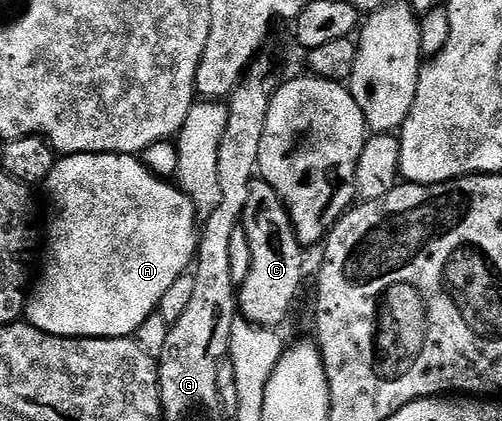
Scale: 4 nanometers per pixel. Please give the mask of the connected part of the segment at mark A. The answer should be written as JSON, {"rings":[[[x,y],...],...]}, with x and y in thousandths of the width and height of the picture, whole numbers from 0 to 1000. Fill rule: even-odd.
{"rings":[[[137,368],[112,385],[106,411],[98,411],[90,437],[94,482],[102,489],[102,542],[90,549],[90,596],[94,618],[84,618],[82,641],[60,684],[50,732],[52,765],[100,796],[120,796],[139,805],[251,805],[267,798],[269,784],[299,748],[317,736],[317,720],[345,672],[382,641],[396,601],[400,530],[392,518],[388,480],[347,432],[307,416],[283,375],[267,368]]]}

